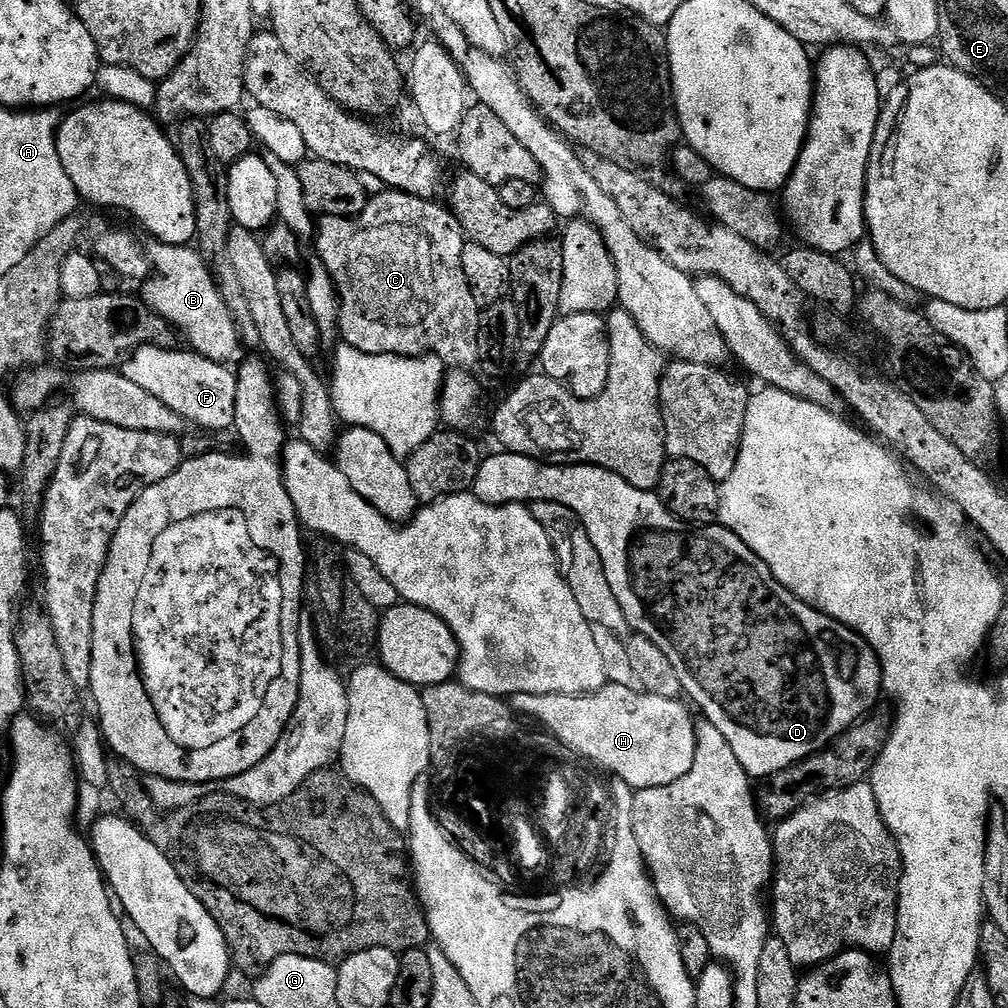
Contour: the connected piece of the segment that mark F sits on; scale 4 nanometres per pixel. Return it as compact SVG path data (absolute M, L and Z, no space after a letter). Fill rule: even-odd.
M147 344L134 350L123 361L122 371L126 378L130 378L130 382L142 386L142 390L164 402L189 425L197 424L197 429L208 434L232 428L235 425L237 373L228 364L219 364L197 352L180 351L179 347L159 348Z

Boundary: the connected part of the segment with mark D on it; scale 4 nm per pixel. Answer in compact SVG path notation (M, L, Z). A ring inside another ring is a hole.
M500 450L497 453L497 456L485 455L481 459L478 478L473 482L471 491L487 504L527 505L529 502L545 500L546 502L558 502L573 512L577 521L586 530L590 542L594 542L594 550L598 550L598 558L602 558L606 578L610 581L610 590L614 590L614 598L618 598L618 606L622 606L622 614L626 614L629 629L637 636L650 638L650 642L654 642L654 646L658 646L658 650L662 650L662 654L666 654L666 658L670 658L670 663L674 665L674 671L678 674L678 682L682 682L684 687L683 695L689 696L687 699L693 705L696 703L704 711L703 719L718 726L722 738L726 738L726 742L730 742L730 750L734 750L734 758L738 758L738 762L742 762L749 777L770 778L774 774L810 758L815 752L821 752L832 741L837 740L847 728L865 719L871 713L868 711L875 706L876 699L881 699L884 675L880 669L880 660L874 654L871 646L856 632L843 627L825 612L811 608L790 590L782 587L766 566L766 562L762 562L762 558L758 558L754 554L754 550L750 550L750 546L746 546L746 542L742 542L742 538L738 538L738 534L734 534L723 526L700 526L695 530L688 531L692 533L668 528L670 513L655 491L638 490L634 486L630 486L630 482L626 482L626 478L618 478L618 474L605 468L599 468L593 464L545 464L543 460L532 460L529 456L514 454L507 450Z

